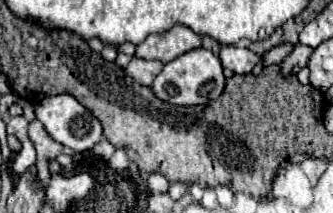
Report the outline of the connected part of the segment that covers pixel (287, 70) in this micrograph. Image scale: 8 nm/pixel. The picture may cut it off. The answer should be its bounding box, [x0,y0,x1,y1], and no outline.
[280,43,314,77]

